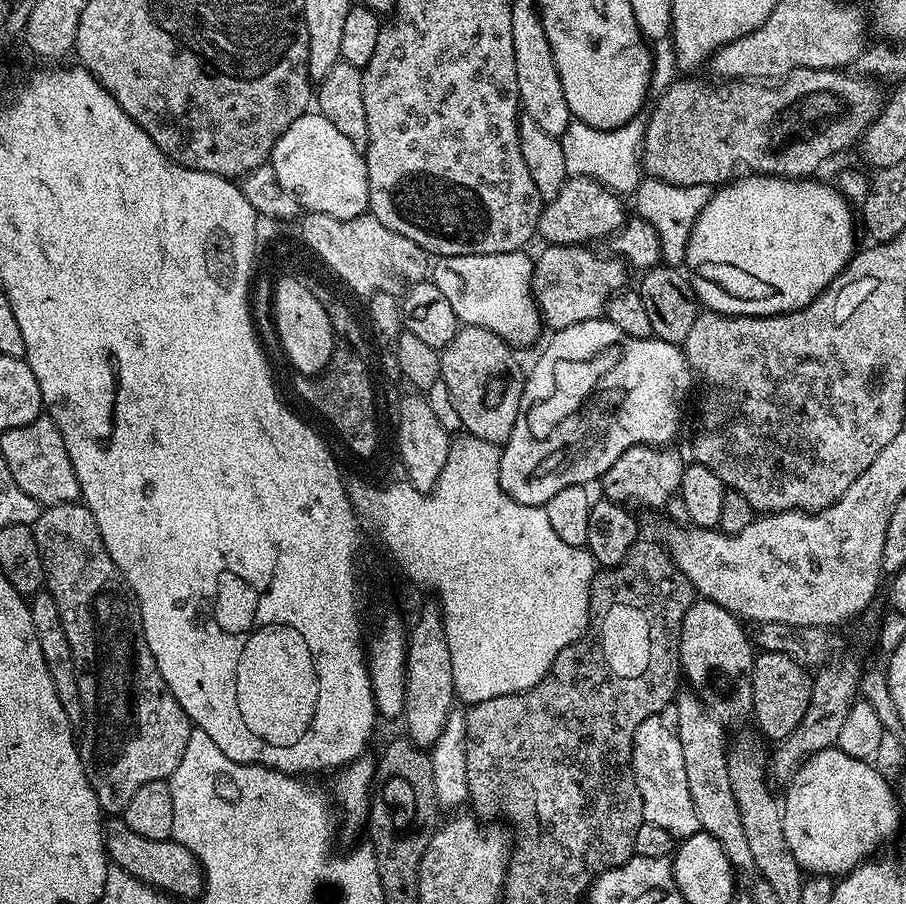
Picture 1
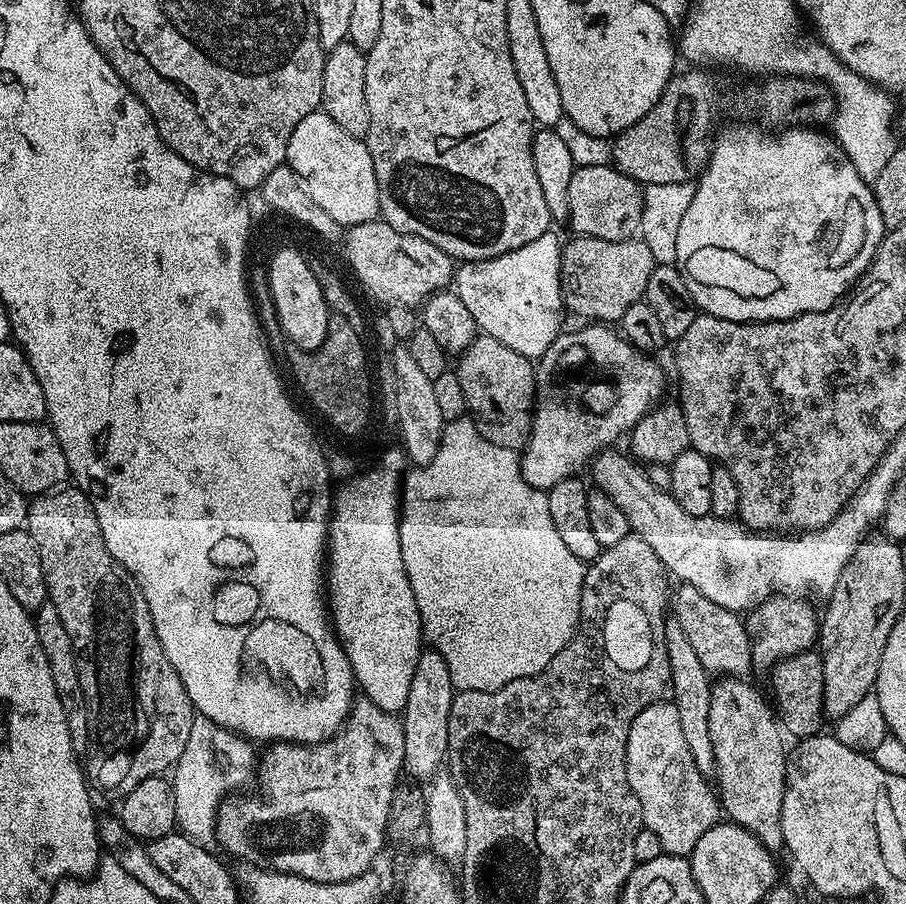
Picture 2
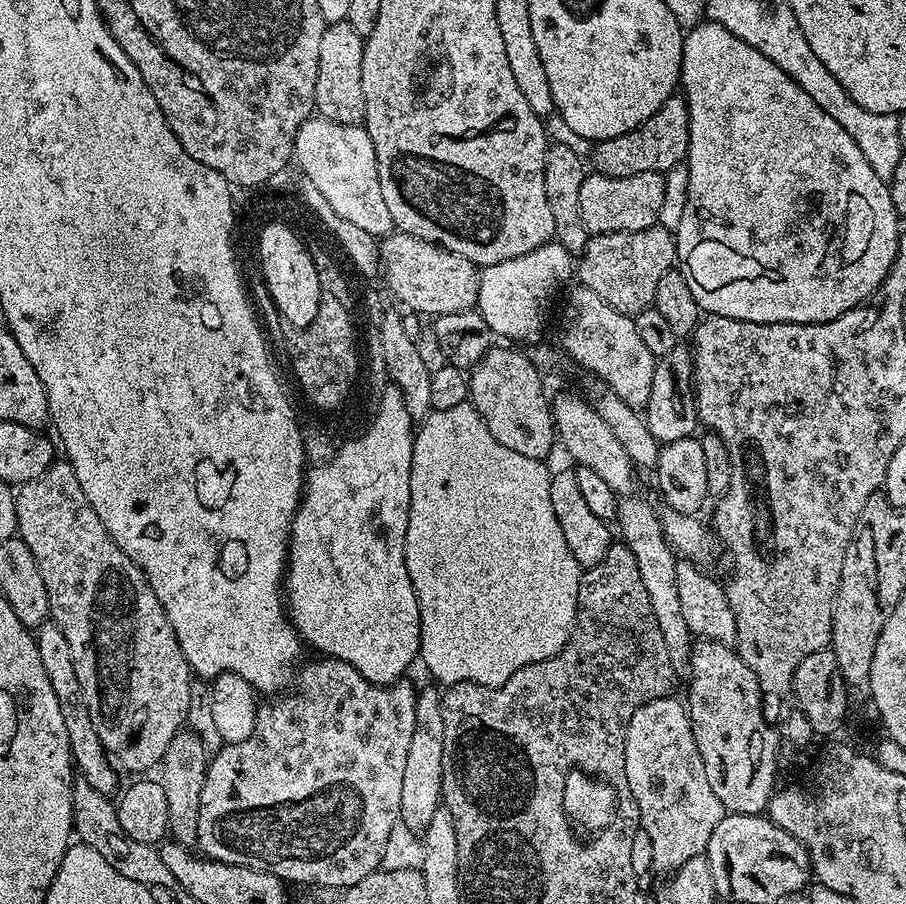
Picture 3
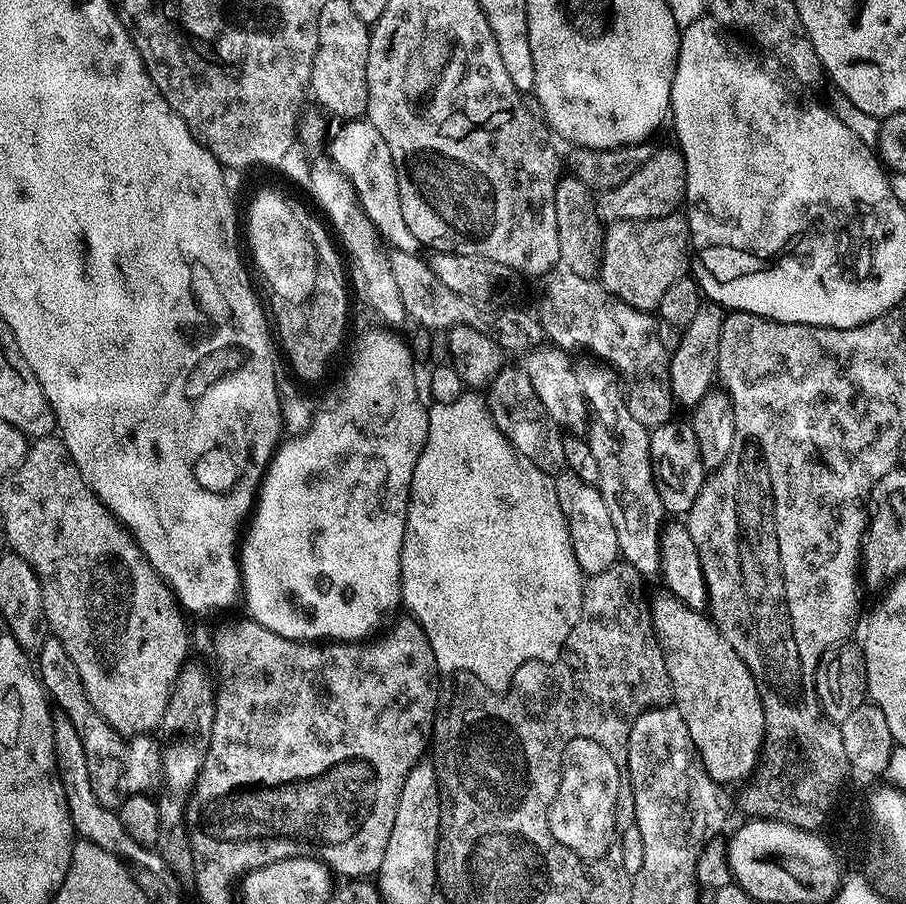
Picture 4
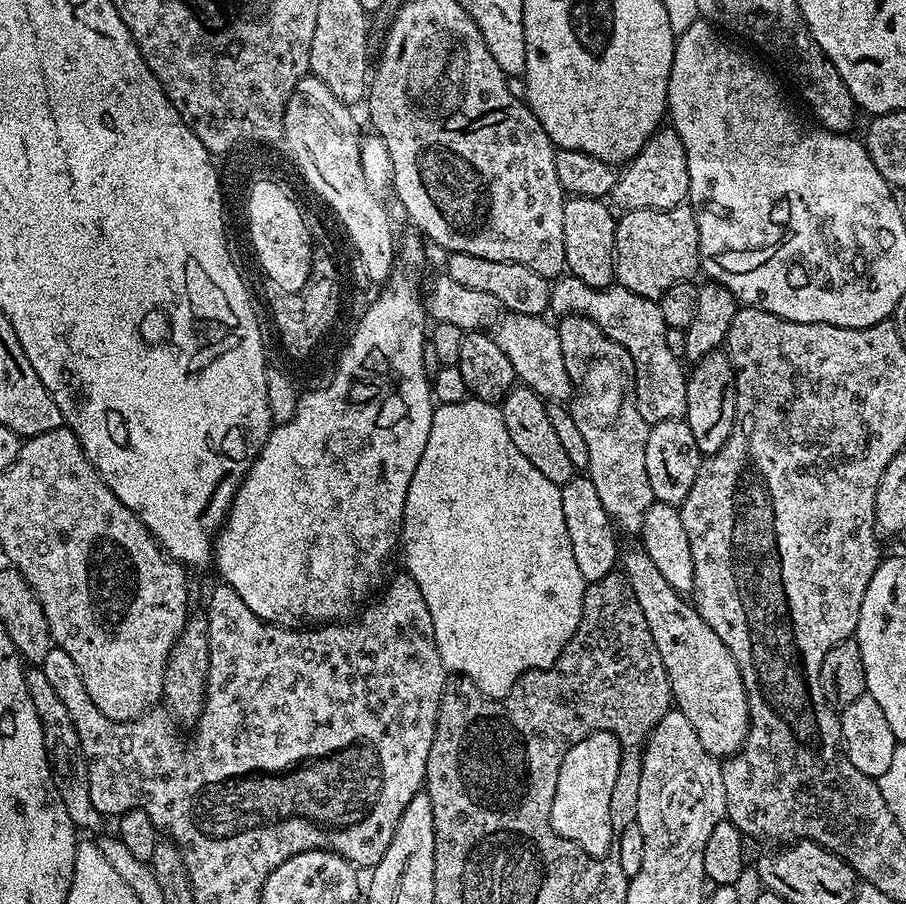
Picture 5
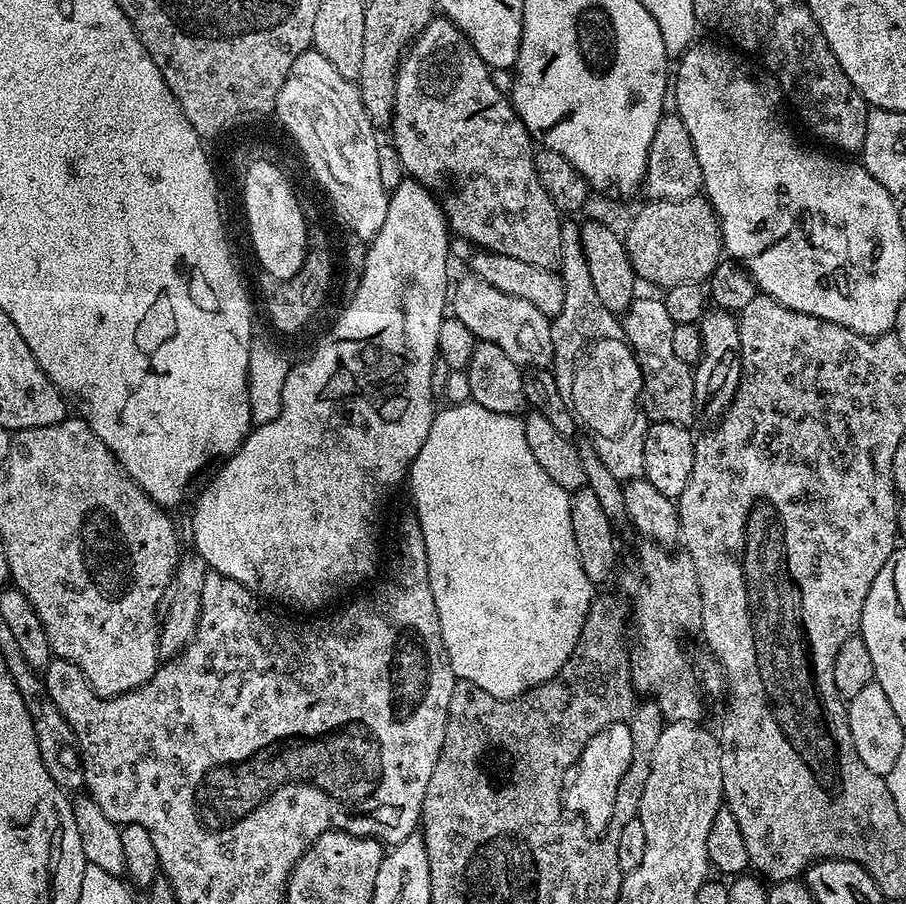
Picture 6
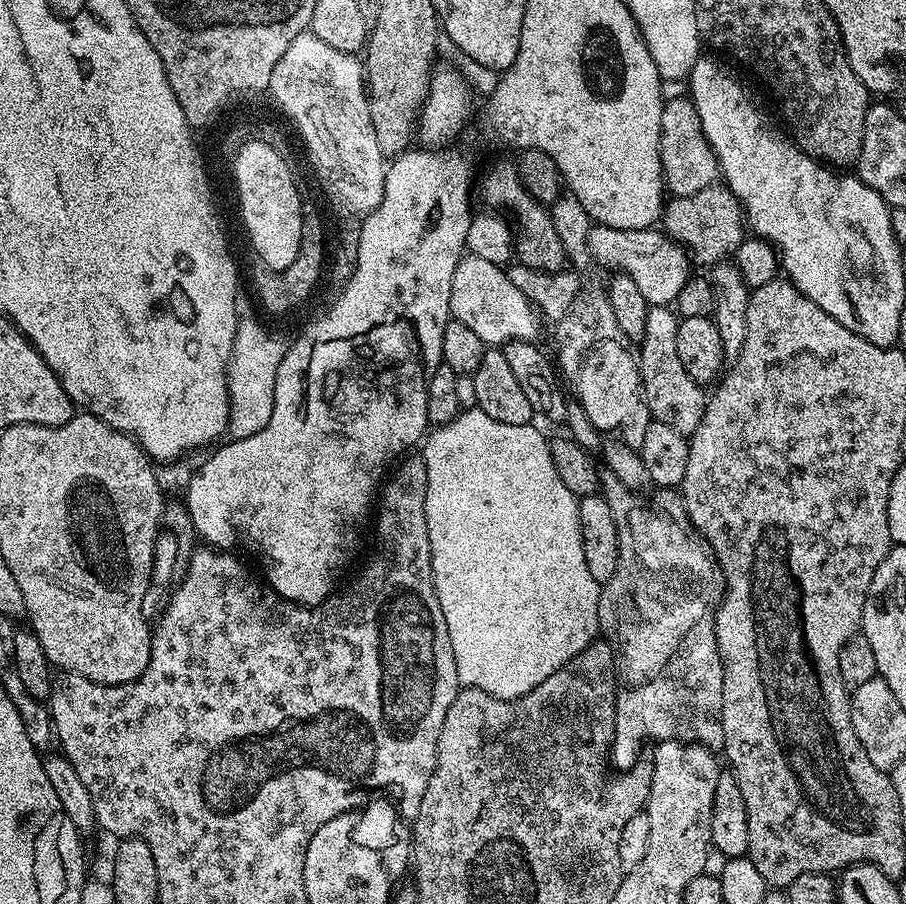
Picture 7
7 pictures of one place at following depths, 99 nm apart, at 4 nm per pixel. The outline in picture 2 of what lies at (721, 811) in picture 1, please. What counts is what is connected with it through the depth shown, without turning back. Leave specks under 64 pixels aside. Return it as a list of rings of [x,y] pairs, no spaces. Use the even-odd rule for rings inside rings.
[[[675,618],[664,621],[666,630],[666,650],[670,654],[670,689],[671,703],[678,710],[678,722],[682,725],[682,734],[686,738],[686,746],[694,754],[694,762],[702,775],[711,777],[716,771],[714,762],[714,745],[710,743],[710,698],[712,697],[713,677],[702,666],[690,638],[686,638],[686,630]]]

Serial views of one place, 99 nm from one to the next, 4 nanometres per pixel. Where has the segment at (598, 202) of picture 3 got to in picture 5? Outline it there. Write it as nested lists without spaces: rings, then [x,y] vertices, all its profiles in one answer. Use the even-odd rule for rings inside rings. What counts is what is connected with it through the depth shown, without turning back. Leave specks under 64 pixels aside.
[[[671,126],[653,132],[637,156],[627,161],[623,171],[617,175],[616,184],[610,193],[611,203],[617,209],[620,207],[624,212],[633,212],[647,208],[678,208],[688,199],[690,170],[686,166],[686,146],[682,146],[682,138],[678,138],[675,128]]]

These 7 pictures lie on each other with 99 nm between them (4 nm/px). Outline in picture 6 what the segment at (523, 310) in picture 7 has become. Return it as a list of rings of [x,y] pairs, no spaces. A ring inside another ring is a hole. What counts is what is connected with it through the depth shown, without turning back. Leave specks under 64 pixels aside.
[[[465,274],[460,281],[455,281],[454,291],[450,296],[450,308],[468,329],[476,335],[477,341],[494,342],[514,363],[533,368],[548,368],[552,362],[552,321],[530,306],[530,302],[522,302],[522,298],[514,298],[510,294],[502,294],[502,290],[494,290],[490,282],[482,282],[482,278]]]

